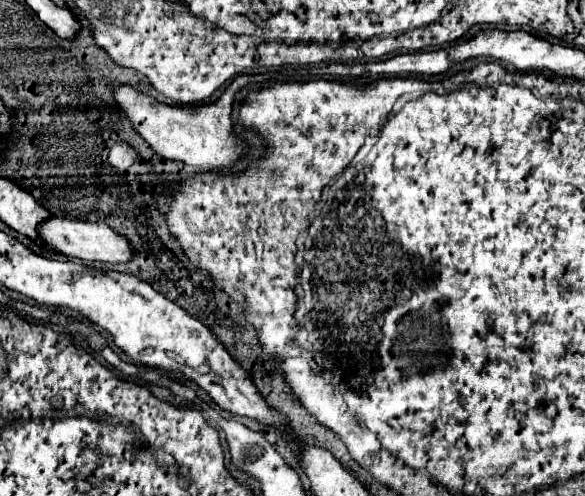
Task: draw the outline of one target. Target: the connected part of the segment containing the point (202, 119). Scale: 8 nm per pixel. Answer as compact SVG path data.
M238 77L224 89L218 101L206 105L190 105L190 107L160 103L150 95L140 93L134 85L108 85L108 89L114 97L114 107L126 115L126 119L136 129L136 133L158 155L162 155L164 159L184 161L200 169L220 169L220 167L230 167L246 151L246 147L234 139L232 121L230 121L232 101L242 85L246 85L246 79Z

